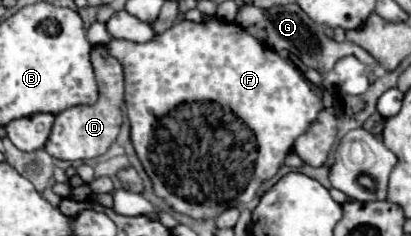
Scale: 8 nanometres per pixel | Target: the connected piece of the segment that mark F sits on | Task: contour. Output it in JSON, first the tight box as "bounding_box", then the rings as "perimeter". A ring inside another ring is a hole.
{"bounding_box":[107,18,323,220],"perimeter":[[[217,18],[211,22],[205,22],[205,24],[195,24],[195,22],[183,20],[181,24],[175,24],[173,28],[169,28],[167,32],[157,34],[157,38],[151,42],[137,44],[137,42],[127,42],[127,40],[111,40],[107,44],[107,48],[109,48],[109,54],[115,56],[123,64],[123,70],[125,70],[125,104],[127,104],[129,122],[131,122],[131,142],[133,142],[133,148],[135,148],[147,176],[153,182],[153,192],[161,200],[165,200],[165,204],[171,206],[173,212],[185,214],[193,220],[217,218],[221,212],[225,212],[229,208],[245,210],[245,206],[255,198],[261,184],[271,180],[277,174],[287,152],[293,148],[295,140],[307,132],[307,128],[317,120],[317,114],[323,108],[321,98],[313,92],[309,80],[293,66],[293,62],[287,62],[275,50],[257,42],[251,34],[247,34],[237,24],[223,22]],[[193,102],[215,102],[219,106],[211,106],[211,108],[205,108],[203,112],[199,112],[197,110],[199,106],[185,106],[185,104],[193,104]]]}

